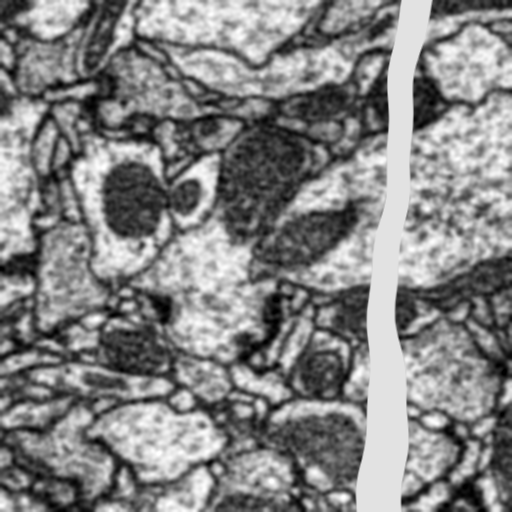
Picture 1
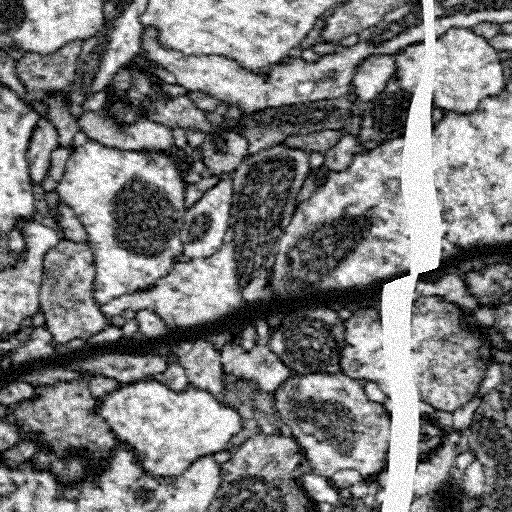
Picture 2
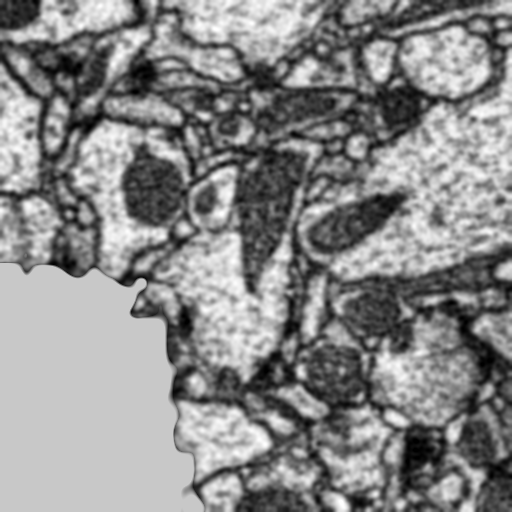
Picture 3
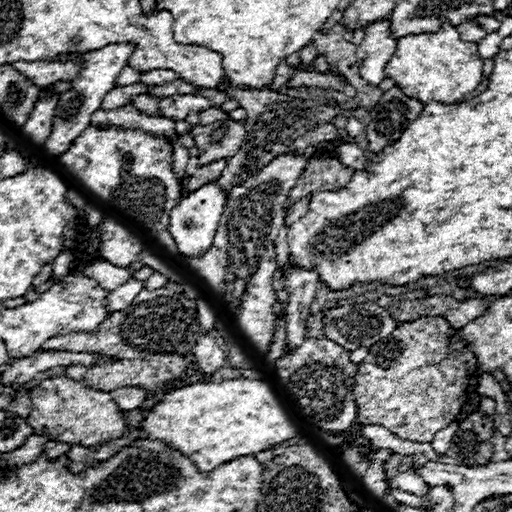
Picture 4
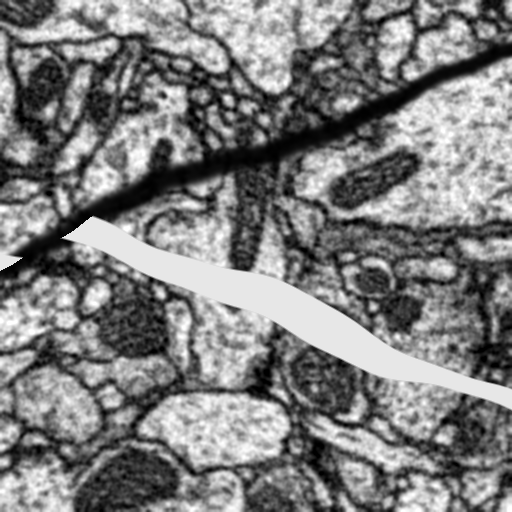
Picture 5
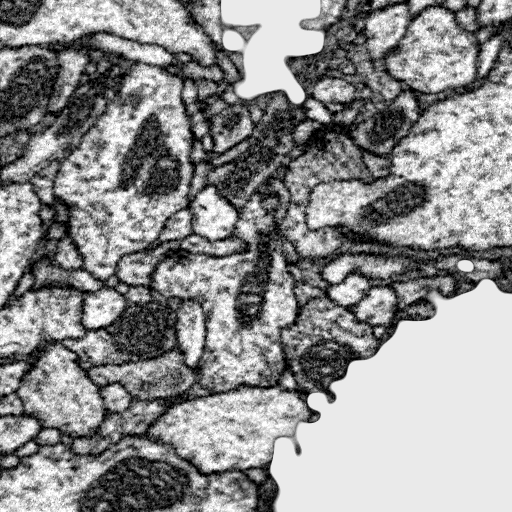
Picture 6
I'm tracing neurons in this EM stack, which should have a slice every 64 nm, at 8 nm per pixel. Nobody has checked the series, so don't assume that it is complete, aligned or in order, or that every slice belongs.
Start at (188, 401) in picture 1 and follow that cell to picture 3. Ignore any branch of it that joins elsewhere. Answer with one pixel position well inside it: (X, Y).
(195, 384)

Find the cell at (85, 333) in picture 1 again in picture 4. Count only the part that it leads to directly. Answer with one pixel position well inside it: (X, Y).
(73, 304)

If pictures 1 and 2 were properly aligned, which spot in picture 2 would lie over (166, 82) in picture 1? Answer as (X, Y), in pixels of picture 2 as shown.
(172, 95)

